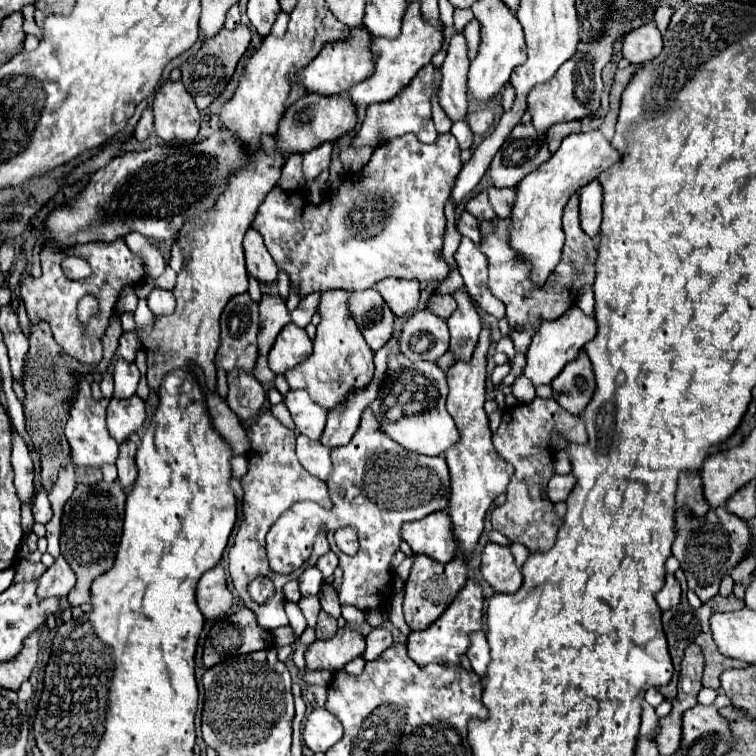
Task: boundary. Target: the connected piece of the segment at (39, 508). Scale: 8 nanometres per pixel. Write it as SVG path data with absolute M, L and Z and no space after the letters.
M39 490L37 496L35 496L35 502L33 502L33 518L35 518L35 522L47 524L51 516L53 516L53 510L51 510L47 492L45 490Z

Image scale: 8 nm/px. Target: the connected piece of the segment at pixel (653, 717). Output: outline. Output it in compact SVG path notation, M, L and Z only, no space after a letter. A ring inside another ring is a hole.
M643 702L643 714L641 714L641 738L649 738L653 740L655 738L655 730L657 730L657 722L659 722L659 716L655 714L655 708L649 706L647 702Z

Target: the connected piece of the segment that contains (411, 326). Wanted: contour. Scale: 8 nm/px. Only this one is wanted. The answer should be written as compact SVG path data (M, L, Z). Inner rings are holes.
M429 310L415 312L401 328L401 352L411 362L435 362L449 348L447 322Z

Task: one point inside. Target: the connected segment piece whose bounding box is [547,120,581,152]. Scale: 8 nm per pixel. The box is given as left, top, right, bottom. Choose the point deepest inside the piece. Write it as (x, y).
(555, 134)

